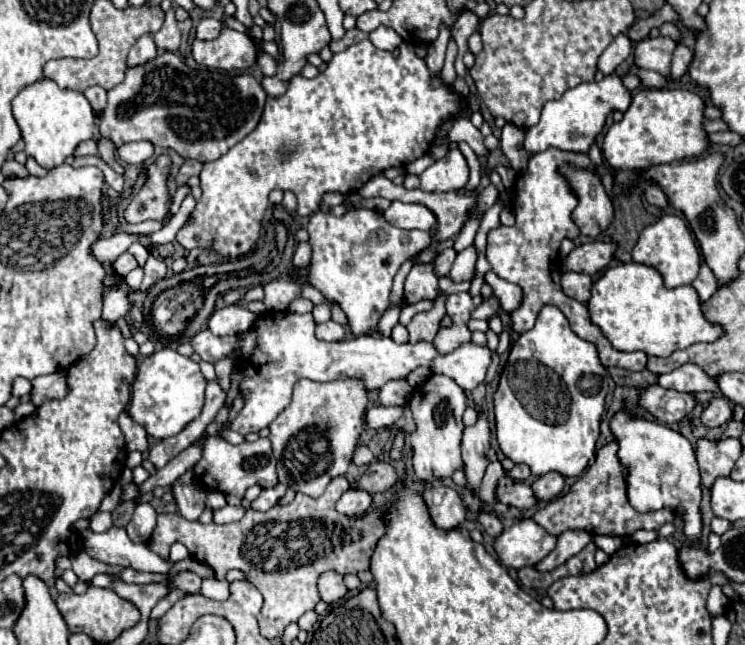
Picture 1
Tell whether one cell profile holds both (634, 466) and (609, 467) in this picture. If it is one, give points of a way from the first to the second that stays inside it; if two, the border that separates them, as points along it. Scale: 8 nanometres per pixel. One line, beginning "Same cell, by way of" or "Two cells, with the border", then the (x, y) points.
Two cells, with the border (615, 441), (618, 443), (617, 457), (621, 467), (624, 469), (626, 492), (631, 507), (642, 514), (668, 509), (675, 512), (677, 520)

